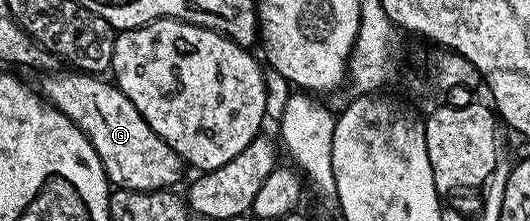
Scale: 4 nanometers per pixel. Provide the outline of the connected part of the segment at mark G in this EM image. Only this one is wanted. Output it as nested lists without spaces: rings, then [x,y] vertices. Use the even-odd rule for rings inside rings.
[[[81,72],[58,73],[43,77],[46,79],[40,85],[40,93],[51,106],[64,112],[64,116],[84,132],[84,136],[88,136],[92,148],[96,148],[96,156],[100,156],[100,164],[111,187],[119,190],[169,190],[177,187],[184,171],[181,156],[152,132],[148,120],[136,112],[136,104],[132,104],[113,81]]]

